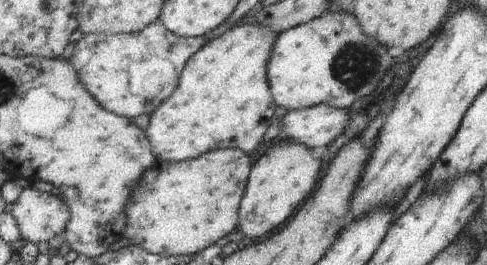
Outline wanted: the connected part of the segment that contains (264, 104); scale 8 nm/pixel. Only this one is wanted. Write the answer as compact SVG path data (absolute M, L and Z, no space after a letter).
M255 21L235 26L197 52L183 69L175 94L150 114L146 134L157 157L175 163L193 160L217 149L241 149L249 154L255 152L262 144L277 110L267 78L267 64L277 40L279 32L273 32L269 26Z

